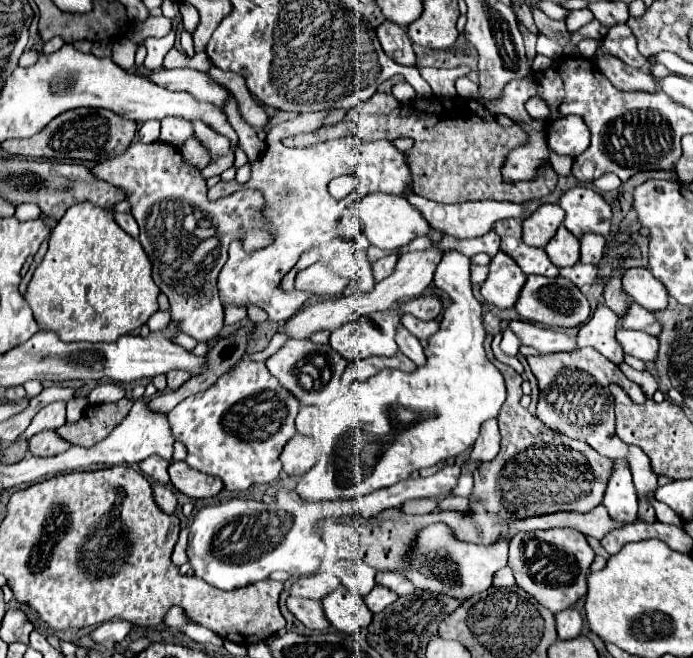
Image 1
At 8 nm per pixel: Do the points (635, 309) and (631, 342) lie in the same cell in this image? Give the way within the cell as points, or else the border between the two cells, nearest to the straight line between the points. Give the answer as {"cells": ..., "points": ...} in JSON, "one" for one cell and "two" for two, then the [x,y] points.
{"cells":"two","points":[[620,327],[629,330],[643,331],[649,333],[650,335],[658,337]]}

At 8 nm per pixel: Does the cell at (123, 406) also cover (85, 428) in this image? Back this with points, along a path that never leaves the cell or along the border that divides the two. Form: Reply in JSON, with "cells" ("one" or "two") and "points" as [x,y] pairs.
{"cells":"one","points":[[94,428]]}

